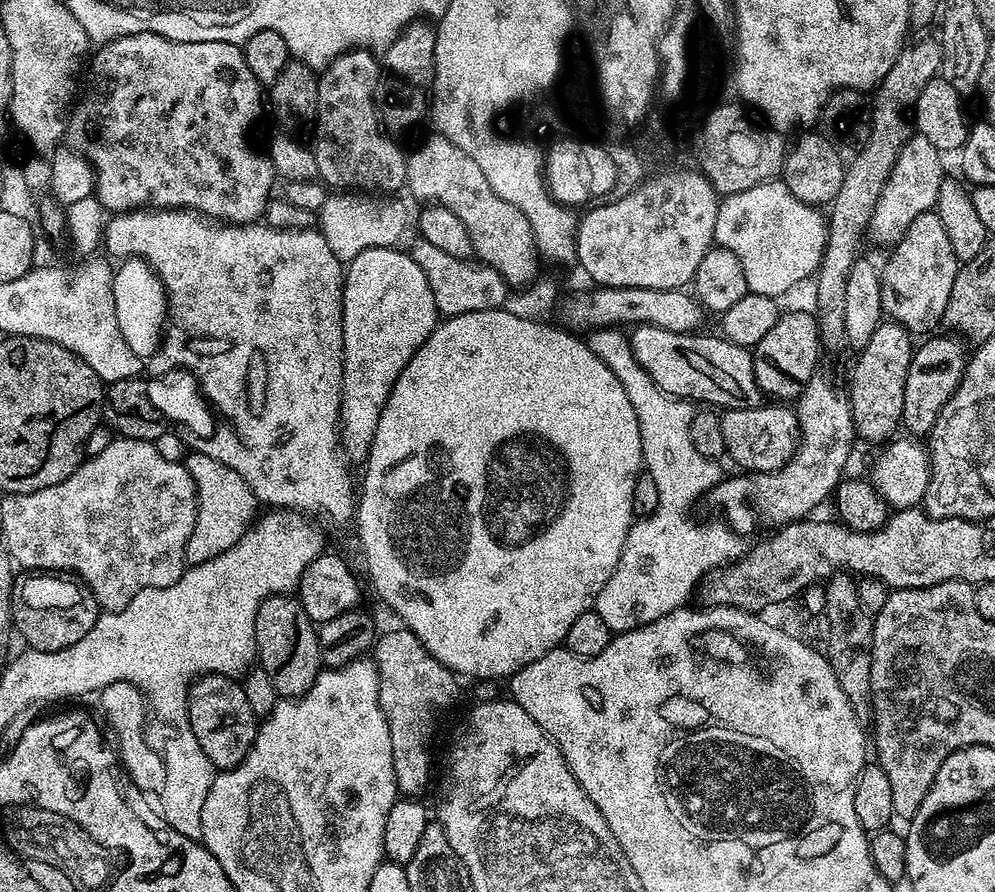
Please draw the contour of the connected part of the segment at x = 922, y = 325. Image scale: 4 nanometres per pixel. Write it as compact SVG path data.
M934 210L919 214L891 252L888 265L885 263L882 268L882 302L885 313L913 334L931 333L931 328L943 321L958 271L954 246L950 246L950 238L946 234L946 226L942 226L942 218L938 218Z

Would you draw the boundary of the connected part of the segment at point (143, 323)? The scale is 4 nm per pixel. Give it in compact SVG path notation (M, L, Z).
M125 257L112 275L115 318L126 344L141 360L151 359L162 342L167 321L168 297L160 276L140 257Z

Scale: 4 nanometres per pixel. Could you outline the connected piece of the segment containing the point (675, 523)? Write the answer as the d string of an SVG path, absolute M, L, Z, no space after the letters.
M596 330L591 333L592 340L587 341L590 350L614 370L614 374L626 390L634 412L638 414L638 428L642 434L642 454L644 455L644 468L650 478L654 478L658 486L658 510L649 516L641 516L632 525L626 534L626 546L622 546L622 558L618 558L618 566L614 574L610 574L610 582L602 586L598 594L594 610L602 614L602 622L610 626L613 634L629 632L635 628L646 626L674 610L685 607L688 600L700 587L707 572L722 568L733 560L740 559L746 551L745 537L741 536L727 523L712 520L709 524L696 524L692 517L692 507L699 496L704 496L720 480L719 463L706 458L694 450L694 442L690 442L690 422L692 421L693 405L686 399L669 396L652 381L646 372L635 360L629 344L629 337L620 330Z

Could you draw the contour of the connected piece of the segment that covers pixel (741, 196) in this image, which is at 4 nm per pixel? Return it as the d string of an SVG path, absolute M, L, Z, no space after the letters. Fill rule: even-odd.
M783 179L767 180L750 190L730 194L719 201L718 218L714 222L715 243L730 250L742 262L746 273L746 286L754 294L766 294L783 298L791 288L796 288L804 279L815 277L828 245L828 222L819 207L802 202L784 185Z

